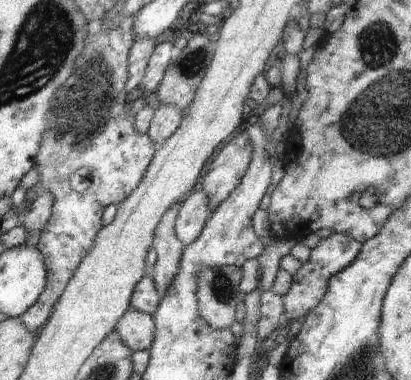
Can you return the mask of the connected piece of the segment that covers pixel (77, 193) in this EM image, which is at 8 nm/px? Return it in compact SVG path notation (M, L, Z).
M134 16L124 17L117 27L107 27L102 24L99 33L92 35L88 34L86 39L86 46L84 51L81 53L79 60L77 61L77 66L75 66L72 75L64 82L64 85L56 90L55 96L51 99L51 108L47 117L48 129L43 133L43 140L39 147L39 152L36 156L36 165L33 170L38 172L40 176L41 186L44 191L49 191L54 198L54 203L52 206L52 213L50 214L48 223L40 234L39 242L37 243L37 248L42 254L42 259L47 269L46 281L47 284L43 289L43 292L39 295L39 298L32 304L21 316L20 319L22 323L30 330L35 333L39 333L41 326L46 323L49 315L52 313L52 308L54 304L59 300L59 297L63 294L67 283L70 278L74 275L76 268L79 263L88 255L88 252L94 247L94 240L99 232L101 225L101 216L103 216L103 210L109 206L109 204L120 205L135 189L139 186L145 171L149 164L151 164L151 159L155 156L156 146L150 141L148 134L139 134L134 131L133 121L135 117L135 112L130 112L131 103L125 102L127 100L128 92L125 90L125 81L127 80L127 61L130 55L130 48L135 42L133 40L134 33L132 32L132 26L134 23Z

